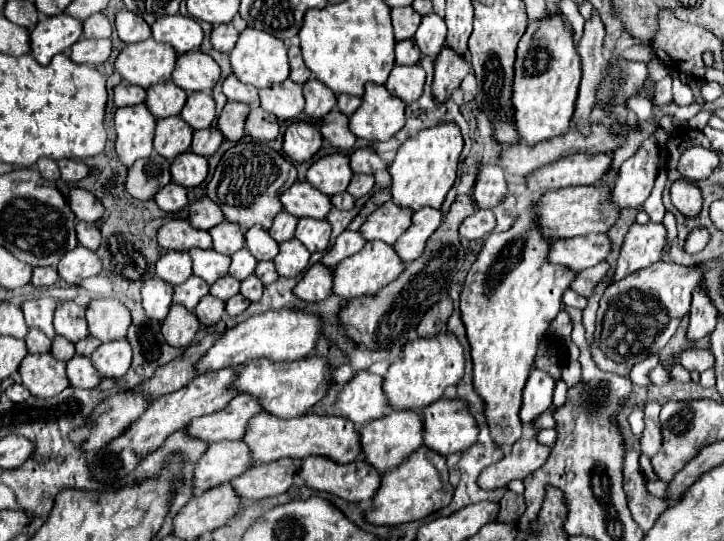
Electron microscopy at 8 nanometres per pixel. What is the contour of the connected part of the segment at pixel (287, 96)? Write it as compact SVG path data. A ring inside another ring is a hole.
M284 80L270 88L262 88L260 106L262 110L278 116L280 120L292 120L304 110L302 86L292 80Z

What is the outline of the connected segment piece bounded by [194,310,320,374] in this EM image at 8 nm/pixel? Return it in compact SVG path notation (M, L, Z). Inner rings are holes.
M276 310L256 314L234 328L228 328L214 346L196 362L196 372L204 374L208 370L236 368L256 358L268 358L272 362L292 362L308 356L320 338L320 320L314 314L304 314L298 310Z

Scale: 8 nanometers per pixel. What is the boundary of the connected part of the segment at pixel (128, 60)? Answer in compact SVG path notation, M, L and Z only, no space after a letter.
M148 38L144 42L128 44L116 58L116 70L130 84L150 88L158 82L166 82L172 76L176 52L166 42Z

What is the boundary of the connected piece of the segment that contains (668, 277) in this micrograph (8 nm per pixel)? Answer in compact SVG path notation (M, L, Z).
M654 262L650 268L638 270L618 282L612 282L598 308L596 344L614 362L640 362L658 354L674 336L680 320L690 312L690 296L700 284L702 270L676 262Z

